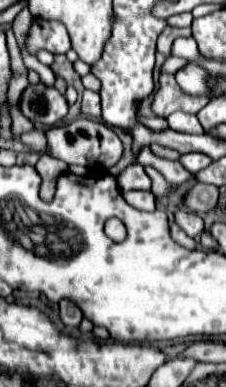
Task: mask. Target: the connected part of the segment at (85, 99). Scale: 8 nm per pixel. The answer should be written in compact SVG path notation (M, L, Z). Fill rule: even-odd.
M84 91L82 95L82 115L88 119L100 119L100 97L94 91Z

